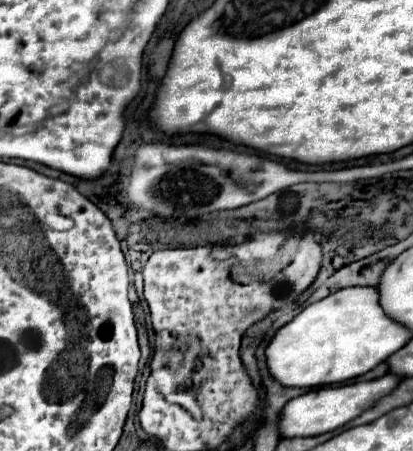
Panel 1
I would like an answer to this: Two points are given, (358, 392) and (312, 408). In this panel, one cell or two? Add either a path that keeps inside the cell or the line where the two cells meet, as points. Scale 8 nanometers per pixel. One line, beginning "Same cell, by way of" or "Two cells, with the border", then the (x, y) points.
Same cell, by way of (346, 394), (318, 411)

